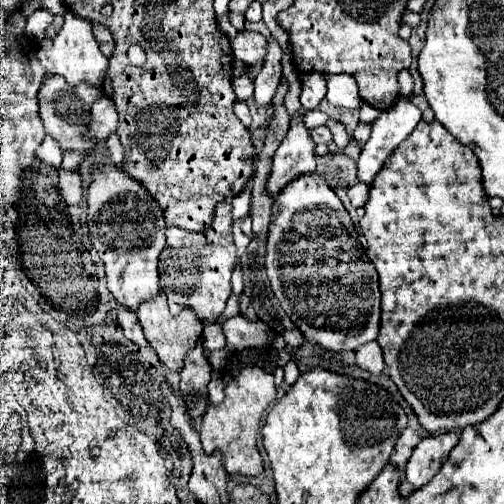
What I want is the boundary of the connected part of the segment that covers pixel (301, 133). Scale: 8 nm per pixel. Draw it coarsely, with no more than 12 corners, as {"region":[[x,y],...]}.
{"region":[[283,52],[289,80],[285,108],[289,132],[273,156],[271,196],[293,178],[315,172],[311,130],[303,124],[299,76],[291,52]]}

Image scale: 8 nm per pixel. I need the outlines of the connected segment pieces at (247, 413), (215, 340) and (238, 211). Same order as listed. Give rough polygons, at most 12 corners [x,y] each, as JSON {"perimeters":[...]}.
{"perimeters":[[[245,366],[203,416],[201,444],[229,474],[263,472],[257,434],[273,374]],[[207,322],[203,328],[205,354],[226,346],[222,328]],[[245,186],[233,200],[233,218],[249,214],[251,188]]]}

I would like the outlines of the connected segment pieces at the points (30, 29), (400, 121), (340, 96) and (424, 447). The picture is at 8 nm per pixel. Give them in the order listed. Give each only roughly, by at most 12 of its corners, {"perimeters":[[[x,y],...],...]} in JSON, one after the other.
{"perimeters":[[[45,8],[27,18],[27,34],[41,40],[53,14]],[[405,98],[381,112],[357,162],[373,182],[415,130],[421,110]],[[327,74],[327,100],[357,108],[357,82],[349,74]],[[455,432],[423,438],[405,468],[415,488],[425,486],[457,446]]]}

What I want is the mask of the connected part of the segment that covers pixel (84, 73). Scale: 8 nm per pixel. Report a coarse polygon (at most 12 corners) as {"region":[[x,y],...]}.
{"region":[[67,12],[37,50],[47,74],[99,86],[109,60],[91,22]]}

